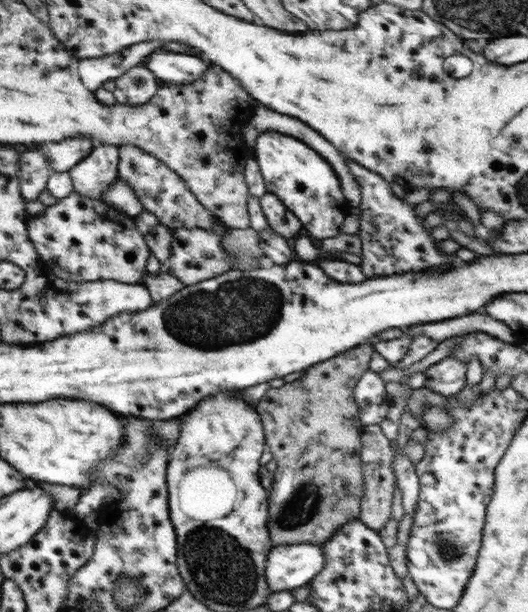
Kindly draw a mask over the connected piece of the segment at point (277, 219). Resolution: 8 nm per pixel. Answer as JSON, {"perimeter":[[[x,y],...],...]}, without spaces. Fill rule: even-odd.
{"perimeter":[[[266,192],[259,200],[270,229],[287,240],[303,231],[300,218],[288,209],[277,194]]]}

